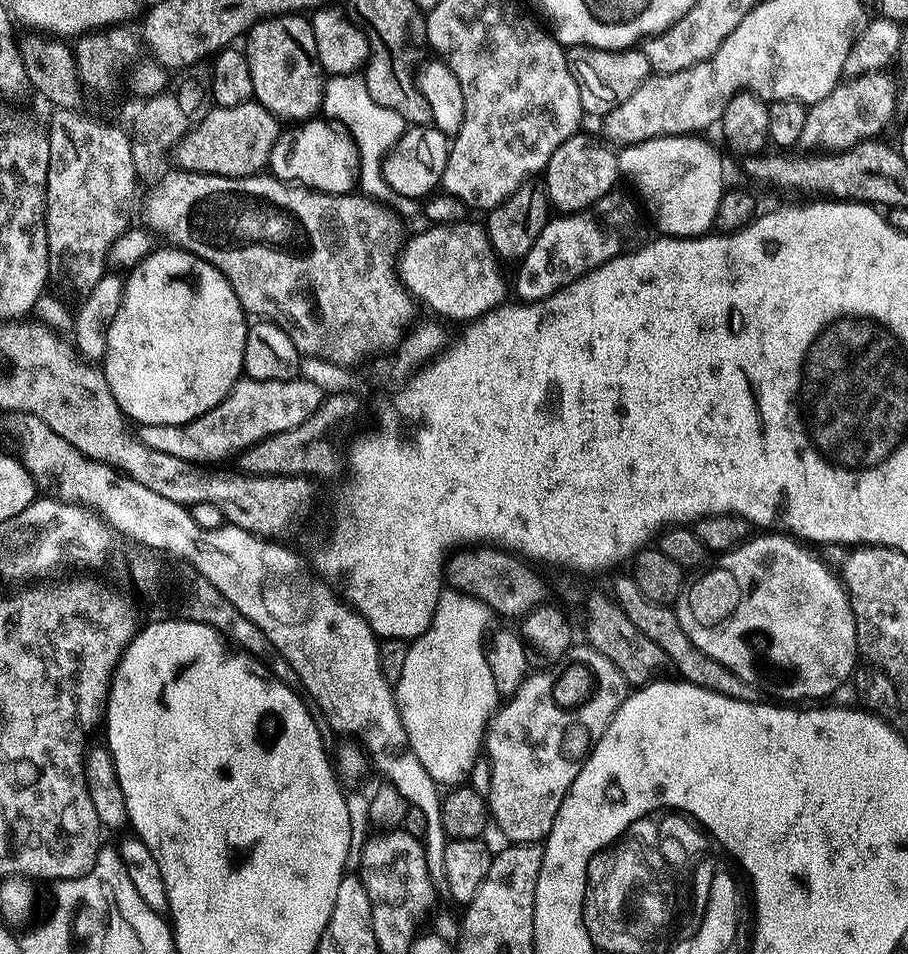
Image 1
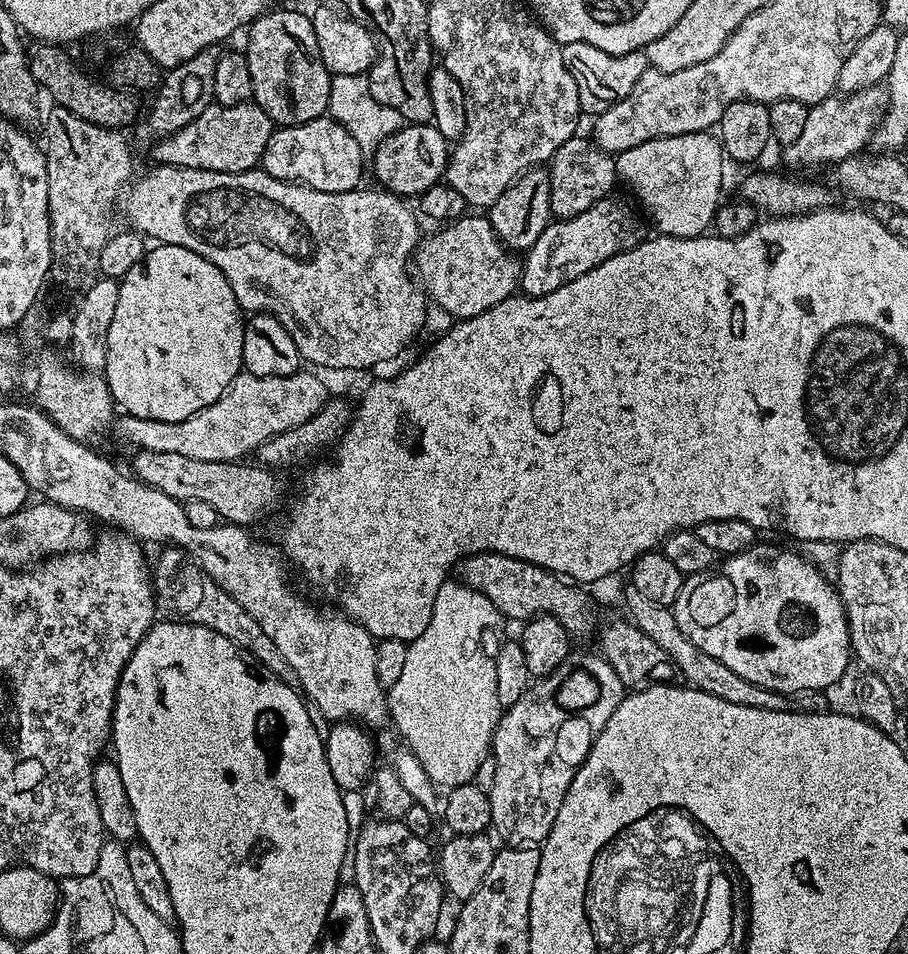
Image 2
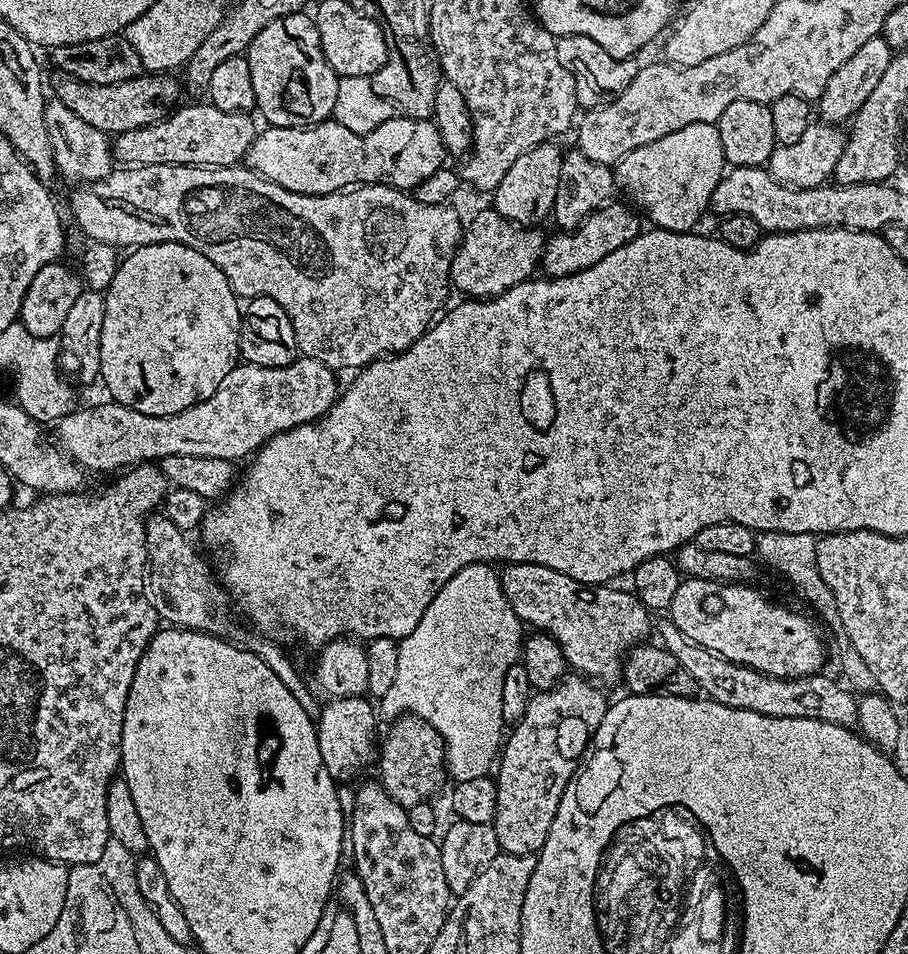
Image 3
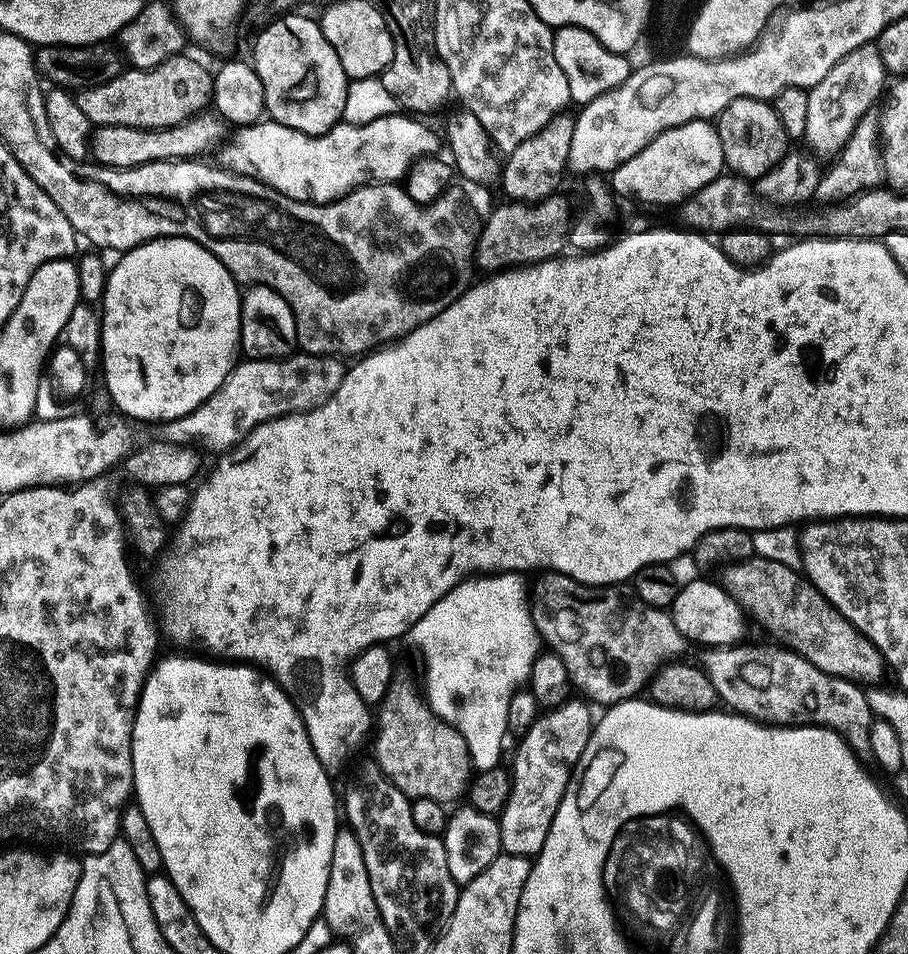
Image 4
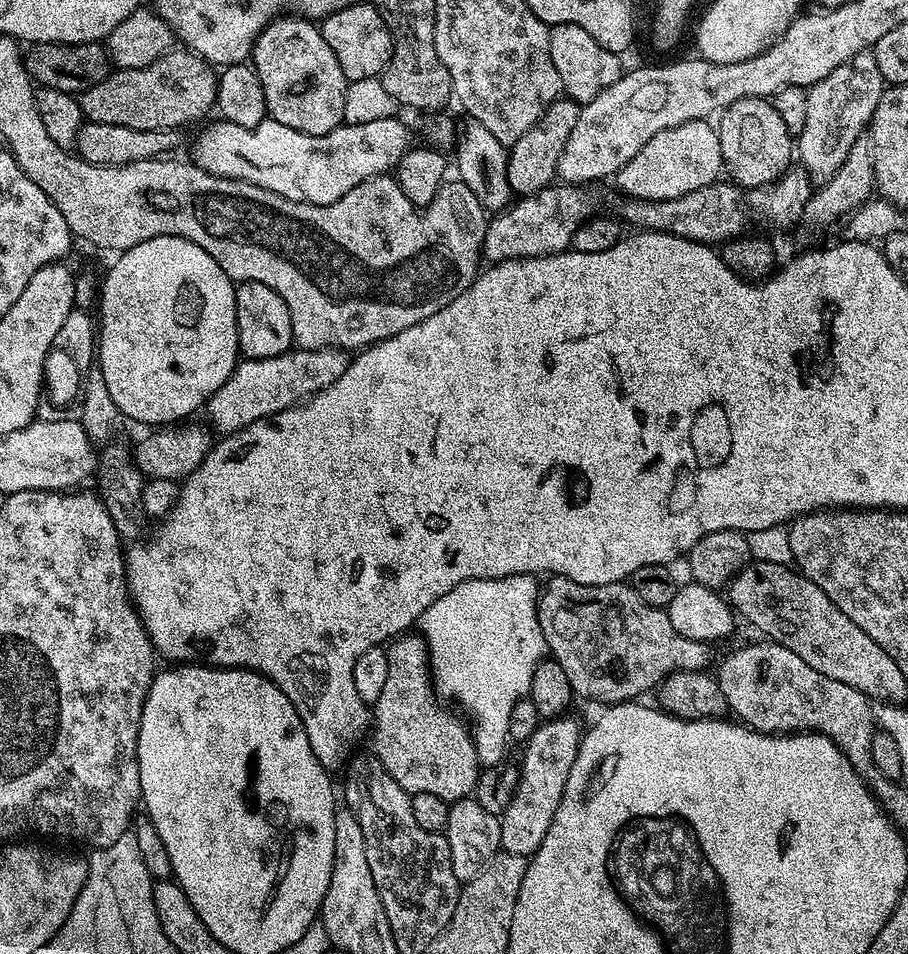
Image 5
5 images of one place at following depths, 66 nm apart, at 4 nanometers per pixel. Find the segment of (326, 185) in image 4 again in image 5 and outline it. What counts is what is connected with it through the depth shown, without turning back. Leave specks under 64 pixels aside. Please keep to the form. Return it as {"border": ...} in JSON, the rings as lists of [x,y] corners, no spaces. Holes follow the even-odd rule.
{"border":[[[271,118],[264,119],[257,128],[219,122],[220,124],[210,125],[193,142],[190,160],[197,168],[206,170],[218,178],[249,180],[254,186],[262,186],[262,190],[270,190],[287,200],[293,200],[299,204],[326,206],[330,202],[338,202],[342,194],[350,194],[354,186],[371,180],[373,176],[391,173],[395,169],[410,147],[408,128],[398,121],[399,119],[389,118],[341,126],[321,136],[311,136],[290,126],[282,126],[282,122]]]}

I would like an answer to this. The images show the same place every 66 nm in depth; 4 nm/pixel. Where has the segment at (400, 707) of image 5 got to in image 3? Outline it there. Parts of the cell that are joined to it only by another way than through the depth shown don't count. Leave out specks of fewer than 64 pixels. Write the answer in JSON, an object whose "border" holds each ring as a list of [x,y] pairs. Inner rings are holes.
{"border":[[[414,715],[400,716],[388,730],[388,737],[385,740],[383,737],[378,748],[379,783],[384,785],[386,794],[390,794],[390,798],[403,808],[423,804],[446,781],[445,742],[438,730]]]}

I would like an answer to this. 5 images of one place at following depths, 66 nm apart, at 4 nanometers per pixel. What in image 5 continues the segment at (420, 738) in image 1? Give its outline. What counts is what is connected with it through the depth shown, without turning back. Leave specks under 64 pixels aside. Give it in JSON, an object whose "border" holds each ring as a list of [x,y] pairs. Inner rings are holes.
{"border":[[[514,575],[502,579],[469,579],[458,583],[420,616],[418,628],[429,655],[433,687],[446,700],[454,698],[472,714],[472,733],[481,765],[492,767],[505,759],[510,713],[519,700],[525,699],[534,670],[547,655],[545,635],[538,622],[536,602],[540,584],[535,575]]]}

